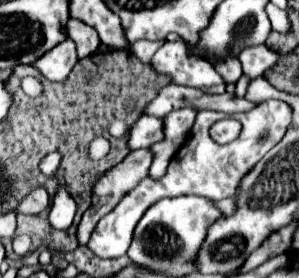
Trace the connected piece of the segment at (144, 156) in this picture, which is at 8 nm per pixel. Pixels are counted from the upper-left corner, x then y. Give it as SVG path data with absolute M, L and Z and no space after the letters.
M132 150L120 164L104 172L104 176L94 186L92 204L78 224L76 232L78 244L88 244L90 234L94 232L98 220L104 214L108 214L128 190L132 190L144 176L148 176L150 164L152 164L150 150Z

